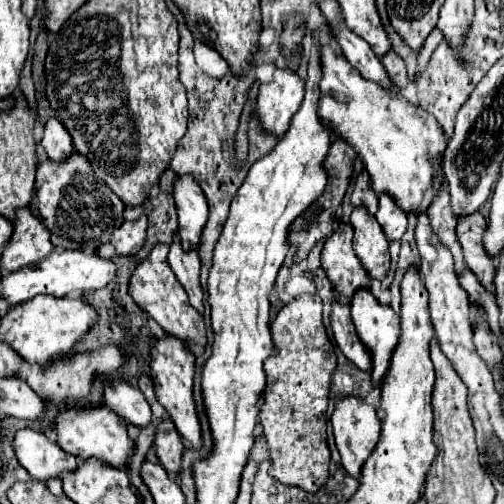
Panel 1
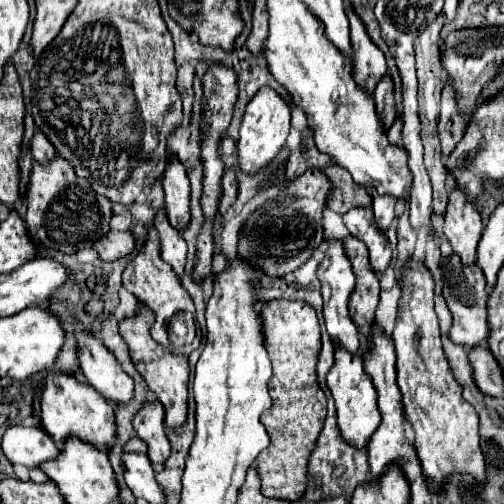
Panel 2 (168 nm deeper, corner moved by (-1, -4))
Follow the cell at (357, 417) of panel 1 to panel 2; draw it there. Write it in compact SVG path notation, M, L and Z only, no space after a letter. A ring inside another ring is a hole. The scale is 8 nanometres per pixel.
M335 348L335 366L327 374L327 386L335 398L337 408L337 428L345 442L349 446L355 446L359 450L367 448L367 442L371 440L371 434L379 428L381 414L377 410L377 392L371 382L371 378L363 372L363 358L353 356L343 348Z

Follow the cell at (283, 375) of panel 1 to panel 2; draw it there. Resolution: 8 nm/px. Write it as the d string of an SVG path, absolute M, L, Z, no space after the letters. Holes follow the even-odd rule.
M269 300L261 316L269 358L273 362L273 376L269 380L273 406L261 416L271 446L257 456L261 492L269 498L299 500L307 490L307 458L315 450L319 430L323 430L327 406L327 398L317 382L319 320L315 308L301 300Z

